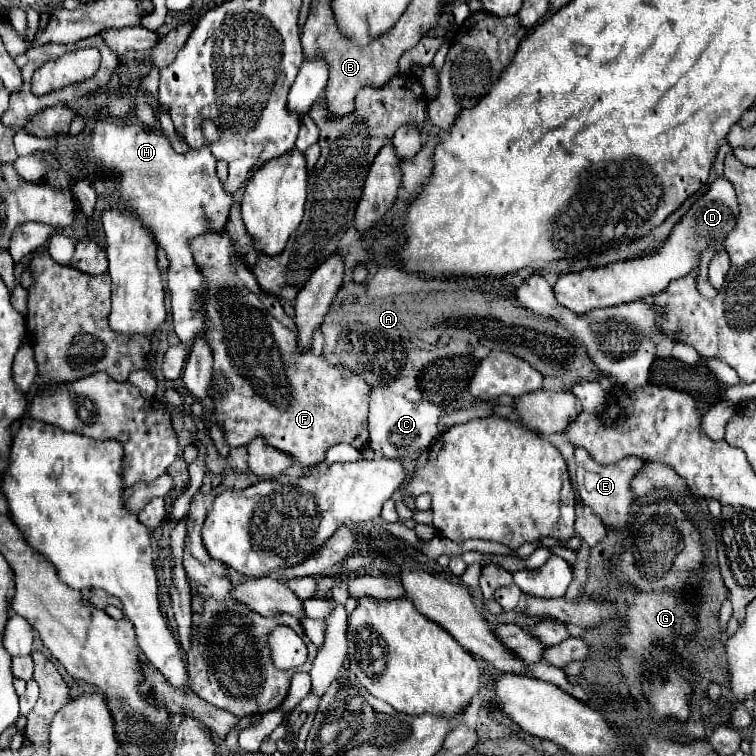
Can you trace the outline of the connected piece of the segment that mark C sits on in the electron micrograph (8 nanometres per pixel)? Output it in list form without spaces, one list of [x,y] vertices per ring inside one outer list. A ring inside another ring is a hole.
[[[375,385],[369,393],[369,445],[373,451],[389,459],[407,459],[429,449],[439,437],[437,419],[445,413],[445,407],[431,403],[411,403],[401,395],[389,391],[389,387]]]

